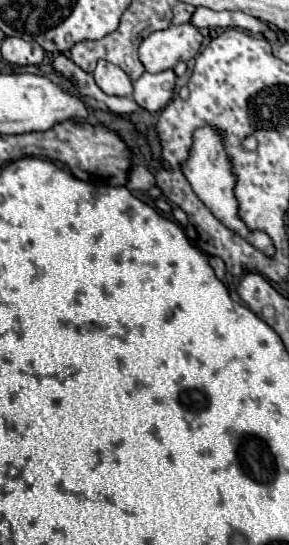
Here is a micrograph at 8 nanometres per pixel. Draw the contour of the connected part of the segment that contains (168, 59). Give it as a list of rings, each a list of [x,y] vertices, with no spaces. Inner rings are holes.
[[[190,23],[172,25],[148,35],[138,49],[140,61],[148,73],[172,69],[178,61],[190,61],[202,45],[202,35]]]

